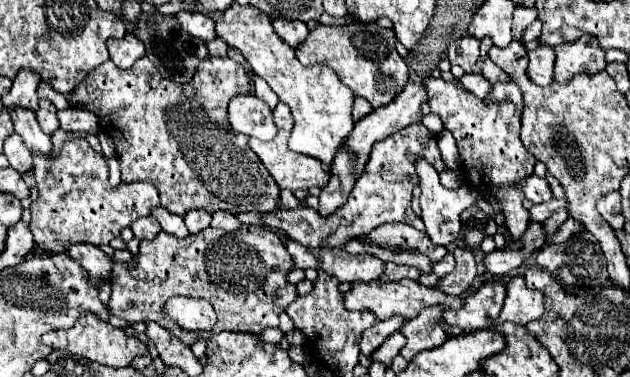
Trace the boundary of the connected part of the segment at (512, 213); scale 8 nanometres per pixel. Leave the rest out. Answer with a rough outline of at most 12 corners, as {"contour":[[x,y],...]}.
{"contour":[[426,78],[428,106],[458,142],[472,188],[502,200],[515,240],[536,158],[520,140],[522,92],[476,98]]}

